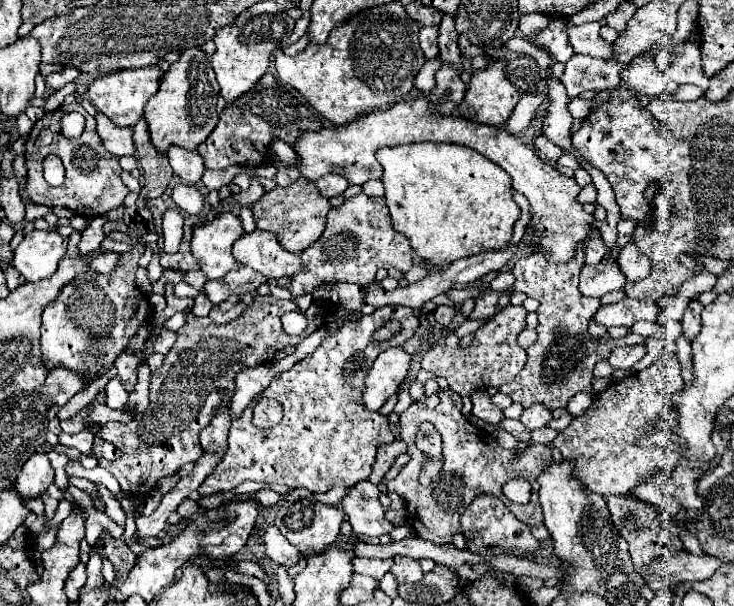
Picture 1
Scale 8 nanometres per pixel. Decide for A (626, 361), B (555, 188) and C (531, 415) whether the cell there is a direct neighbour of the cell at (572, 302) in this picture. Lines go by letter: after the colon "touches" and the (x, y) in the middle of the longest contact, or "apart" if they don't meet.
A: touches (624, 346)
B: touches (550, 260)
C: touches (540, 405)

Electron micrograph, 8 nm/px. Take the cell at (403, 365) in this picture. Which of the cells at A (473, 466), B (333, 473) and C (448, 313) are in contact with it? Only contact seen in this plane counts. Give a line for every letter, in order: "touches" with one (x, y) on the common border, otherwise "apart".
A: apart
B: touches (365, 377)
C: apart

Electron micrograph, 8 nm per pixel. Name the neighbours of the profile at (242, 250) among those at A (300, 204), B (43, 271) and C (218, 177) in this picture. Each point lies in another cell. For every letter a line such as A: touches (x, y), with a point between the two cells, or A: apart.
A: touches (277, 240)
B: apart
C: apart

